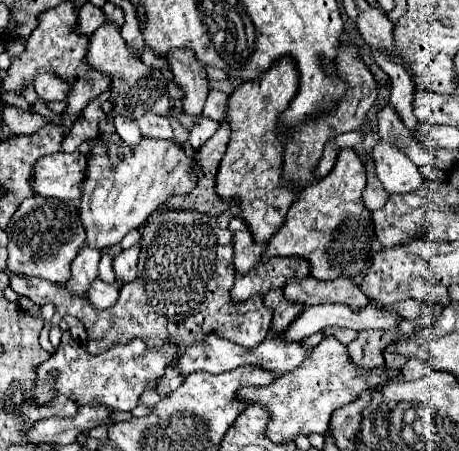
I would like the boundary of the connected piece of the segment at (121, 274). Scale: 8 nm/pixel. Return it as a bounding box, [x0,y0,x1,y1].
[113,243,139,283]

